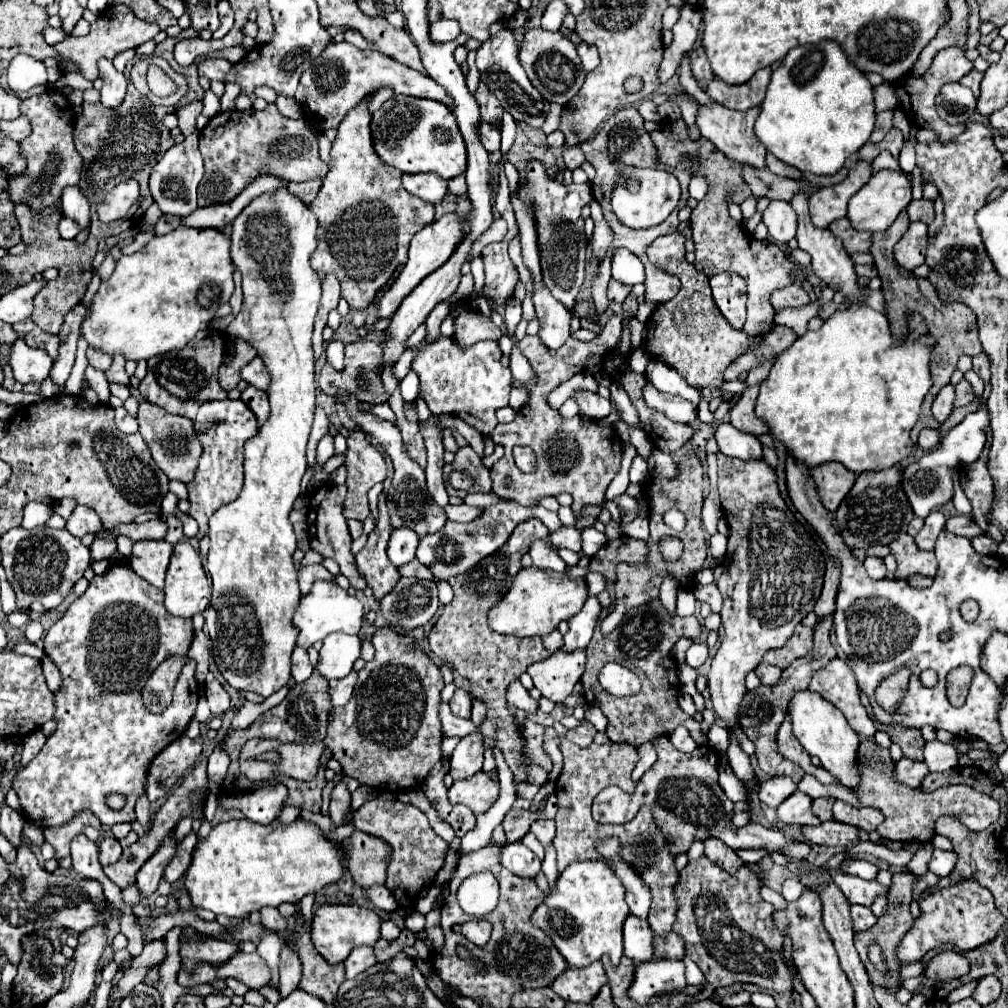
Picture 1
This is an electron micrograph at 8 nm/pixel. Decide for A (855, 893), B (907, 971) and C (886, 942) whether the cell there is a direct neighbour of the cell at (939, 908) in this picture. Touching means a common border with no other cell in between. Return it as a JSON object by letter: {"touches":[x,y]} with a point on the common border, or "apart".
{"A":"apart","B":{"touches":[911,961]},"C":{"touches":[900,943]}}

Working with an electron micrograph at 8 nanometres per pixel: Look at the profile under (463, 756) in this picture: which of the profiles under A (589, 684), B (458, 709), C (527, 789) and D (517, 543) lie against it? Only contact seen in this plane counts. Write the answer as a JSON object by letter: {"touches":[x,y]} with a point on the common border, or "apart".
{"A":"apart","B":"apart","C":"apart","D":{"touches":[482,739]}}

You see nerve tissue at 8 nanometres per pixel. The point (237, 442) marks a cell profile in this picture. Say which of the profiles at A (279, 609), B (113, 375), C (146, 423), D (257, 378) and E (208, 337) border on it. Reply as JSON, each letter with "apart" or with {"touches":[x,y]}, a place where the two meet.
{"A":{"touches":[243,480]},"B":"apart","C":{"touches":[200,454]},"D":"apart","E":{"touches":[204,403]}}

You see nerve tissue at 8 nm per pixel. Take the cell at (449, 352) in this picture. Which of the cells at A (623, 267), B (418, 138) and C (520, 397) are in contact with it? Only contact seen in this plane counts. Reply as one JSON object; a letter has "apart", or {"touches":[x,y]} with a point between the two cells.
{"A":"apart","B":"apart","C":{"touches":[509,394]}}

